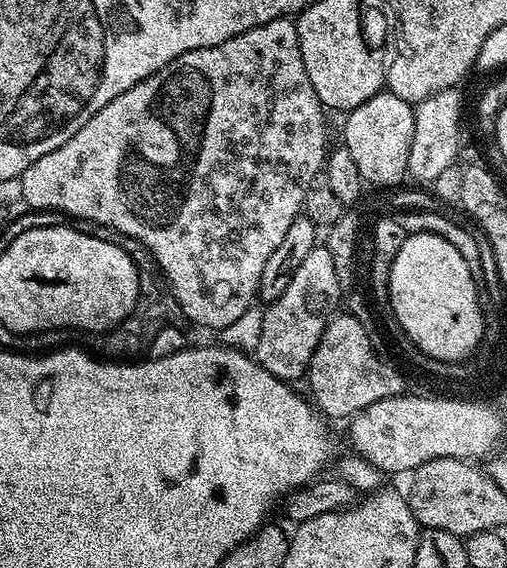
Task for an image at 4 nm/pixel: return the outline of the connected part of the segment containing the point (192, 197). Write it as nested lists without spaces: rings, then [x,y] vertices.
[[[289,17],[277,18],[248,32],[240,32],[240,36],[232,36],[219,46],[184,52],[143,82],[137,82],[132,88],[116,96],[116,100],[99,106],[88,124],[75,130],[72,140],[60,144],[60,148],[28,164],[28,168],[20,176],[21,201],[27,202],[34,210],[59,210],[62,214],[83,218],[86,222],[107,226],[108,229],[123,234],[123,239],[140,240],[140,244],[148,247],[152,257],[158,261],[170,291],[178,302],[179,311],[185,317],[187,314],[196,325],[211,326],[214,332],[220,332],[228,324],[232,324],[232,320],[240,320],[240,316],[244,316],[244,312],[248,312],[255,305],[264,263],[284,240],[292,220],[296,220],[303,213],[306,194],[323,173],[328,157],[326,117],[327,111],[316,96],[316,88],[312,88],[312,80],[308,80],[304,56],[300,56],[297,25]]]

